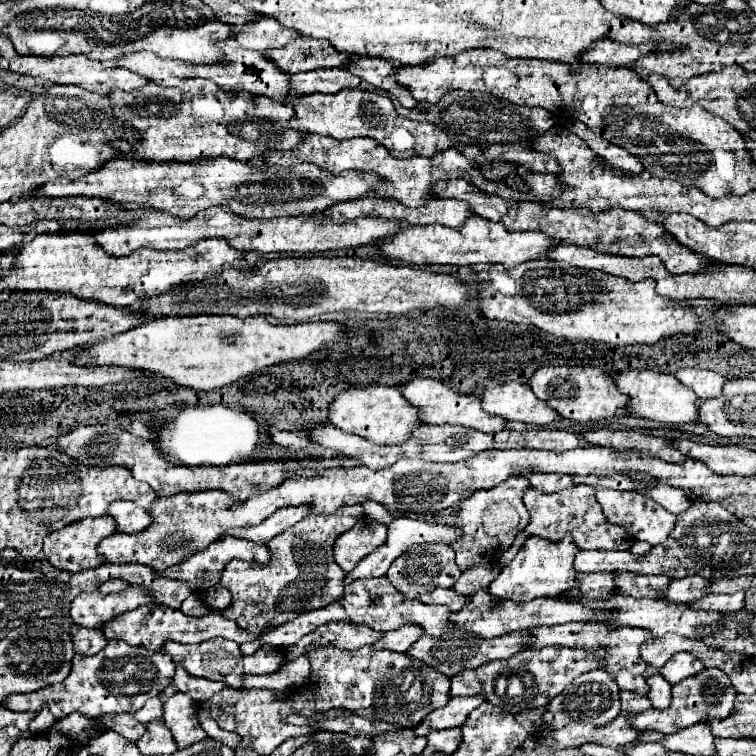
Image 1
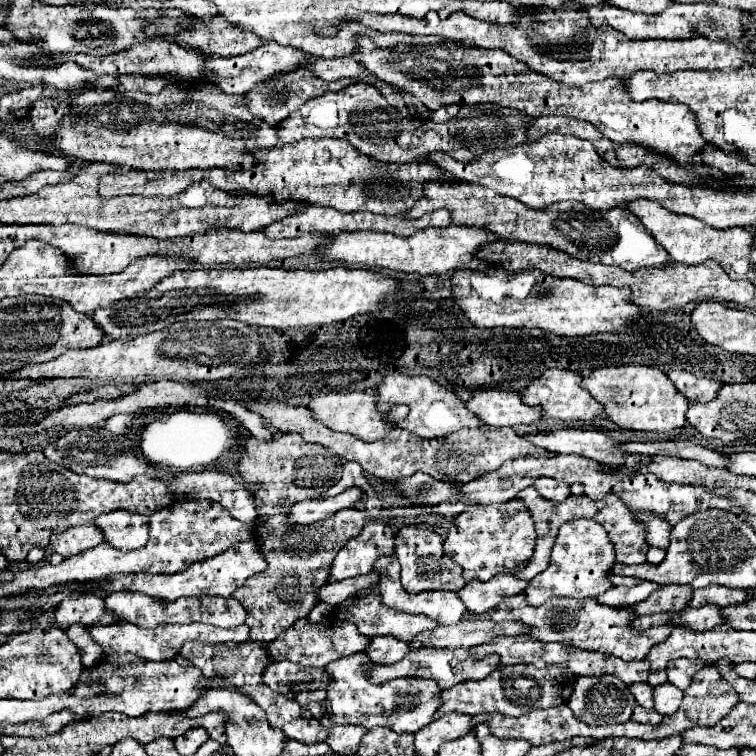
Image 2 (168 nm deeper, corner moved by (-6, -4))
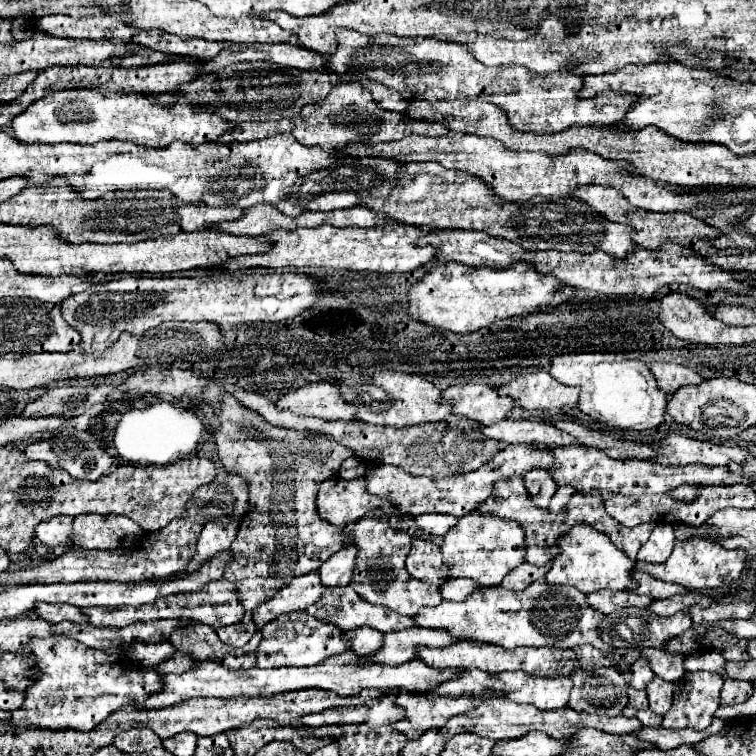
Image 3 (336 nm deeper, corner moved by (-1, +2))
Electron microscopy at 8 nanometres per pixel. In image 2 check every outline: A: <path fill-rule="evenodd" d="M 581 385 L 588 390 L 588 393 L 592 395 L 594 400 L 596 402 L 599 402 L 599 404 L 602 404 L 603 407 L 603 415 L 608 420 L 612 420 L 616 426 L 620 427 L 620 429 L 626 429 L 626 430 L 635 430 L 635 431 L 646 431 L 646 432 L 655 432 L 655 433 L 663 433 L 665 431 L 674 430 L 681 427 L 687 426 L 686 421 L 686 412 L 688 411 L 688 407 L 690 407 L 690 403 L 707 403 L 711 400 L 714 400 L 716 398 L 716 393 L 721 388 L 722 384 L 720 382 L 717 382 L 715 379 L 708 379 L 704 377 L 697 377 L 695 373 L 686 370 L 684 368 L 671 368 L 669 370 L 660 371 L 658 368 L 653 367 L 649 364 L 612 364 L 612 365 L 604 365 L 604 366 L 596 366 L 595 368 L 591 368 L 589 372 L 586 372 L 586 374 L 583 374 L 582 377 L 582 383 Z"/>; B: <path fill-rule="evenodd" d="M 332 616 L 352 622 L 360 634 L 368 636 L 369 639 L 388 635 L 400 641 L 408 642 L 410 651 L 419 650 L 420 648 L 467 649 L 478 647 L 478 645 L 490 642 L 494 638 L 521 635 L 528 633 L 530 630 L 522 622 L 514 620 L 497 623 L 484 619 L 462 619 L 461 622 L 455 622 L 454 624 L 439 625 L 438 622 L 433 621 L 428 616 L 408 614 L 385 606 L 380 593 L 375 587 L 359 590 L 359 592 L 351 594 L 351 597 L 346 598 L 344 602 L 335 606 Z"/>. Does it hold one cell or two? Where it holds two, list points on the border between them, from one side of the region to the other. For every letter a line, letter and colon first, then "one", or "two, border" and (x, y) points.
A: two, border (666, 372), (672, 384), (690, 402)
B: two, border (438, 625), (432, 629), (424, 629), (408, 642)

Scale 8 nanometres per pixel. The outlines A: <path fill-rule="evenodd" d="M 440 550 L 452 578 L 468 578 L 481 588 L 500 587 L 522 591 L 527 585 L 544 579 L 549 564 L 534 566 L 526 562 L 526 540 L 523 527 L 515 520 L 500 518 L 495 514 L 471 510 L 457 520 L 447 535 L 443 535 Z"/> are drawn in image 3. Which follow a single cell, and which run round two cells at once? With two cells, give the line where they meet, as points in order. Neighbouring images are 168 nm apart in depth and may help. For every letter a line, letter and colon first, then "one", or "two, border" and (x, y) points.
A: two, border (525, 562), (515, 567), (500, 584)

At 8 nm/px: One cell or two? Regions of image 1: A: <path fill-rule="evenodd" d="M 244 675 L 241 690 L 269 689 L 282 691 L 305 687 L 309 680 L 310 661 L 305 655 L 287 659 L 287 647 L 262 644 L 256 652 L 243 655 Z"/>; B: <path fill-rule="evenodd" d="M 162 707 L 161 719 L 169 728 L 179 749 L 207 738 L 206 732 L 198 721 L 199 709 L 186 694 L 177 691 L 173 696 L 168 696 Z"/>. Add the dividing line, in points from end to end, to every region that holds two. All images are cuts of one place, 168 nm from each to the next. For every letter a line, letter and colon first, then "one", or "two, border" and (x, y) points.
A: two, border (288, 660), (272, 673), (244, 674)
B: one

